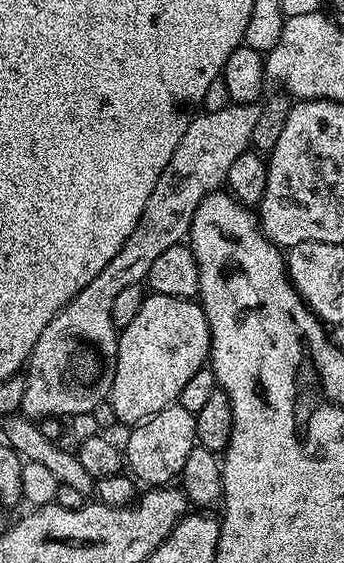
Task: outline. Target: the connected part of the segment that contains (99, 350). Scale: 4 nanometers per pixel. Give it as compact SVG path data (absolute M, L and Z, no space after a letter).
M230 103L228 108L215 112L202 111L201 116L194 115L190 119L183 138L179 138L179 146L175 146L175 154L171 154L171 162L163 166L163 174L159 174L159 182L155 182L155 190L151 190L147 206L143 206L143 214L135 230L131 230L131 238L123 242L119 254L115 254L115 258L111 258L111 262L107 262L107 266L99 270L99 274L95 274L95 278L91 278L91 282L87 282L87 286L83 286L83 290L79 290L73 300L62 303L59 314L55 314L47 330L39 334L39 342L35 342L33 347L31 367L27 372L26 394L20 409L30 420L40 422L46 417L88 417L100 403L110 399L117 369L119 335L118 328L111 322L111 302L115 302L119 290L132 284L141 284L148 277L155 258L159 258L163 250L182 243L188 237L195 210L199 210L199 202L203 202L209 193L218 191L225 183L227 170L231 170L231 162L235 162L239 154L250 151L257 114L258 109L252 104Z

